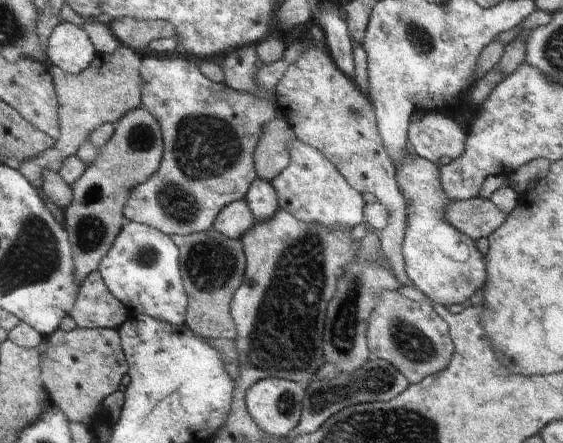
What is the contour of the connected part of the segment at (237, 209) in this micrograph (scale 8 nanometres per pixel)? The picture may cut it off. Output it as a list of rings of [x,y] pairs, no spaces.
[[[240,199],[232,201],[221,210],[213,228],[228,238],[240,239],[256,221],[257,218],[251,213],[248,203],[245,199]]]

